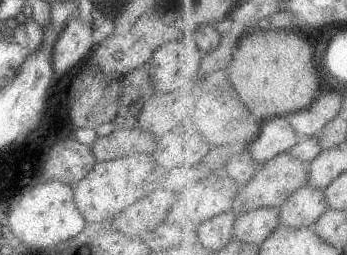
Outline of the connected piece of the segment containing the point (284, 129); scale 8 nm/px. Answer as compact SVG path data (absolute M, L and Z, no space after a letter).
M289 116L275 118L263 128L259 140L253 144L251 150L259 162L269 162L283 152L291 152L300 140L301 137L291 124Z

